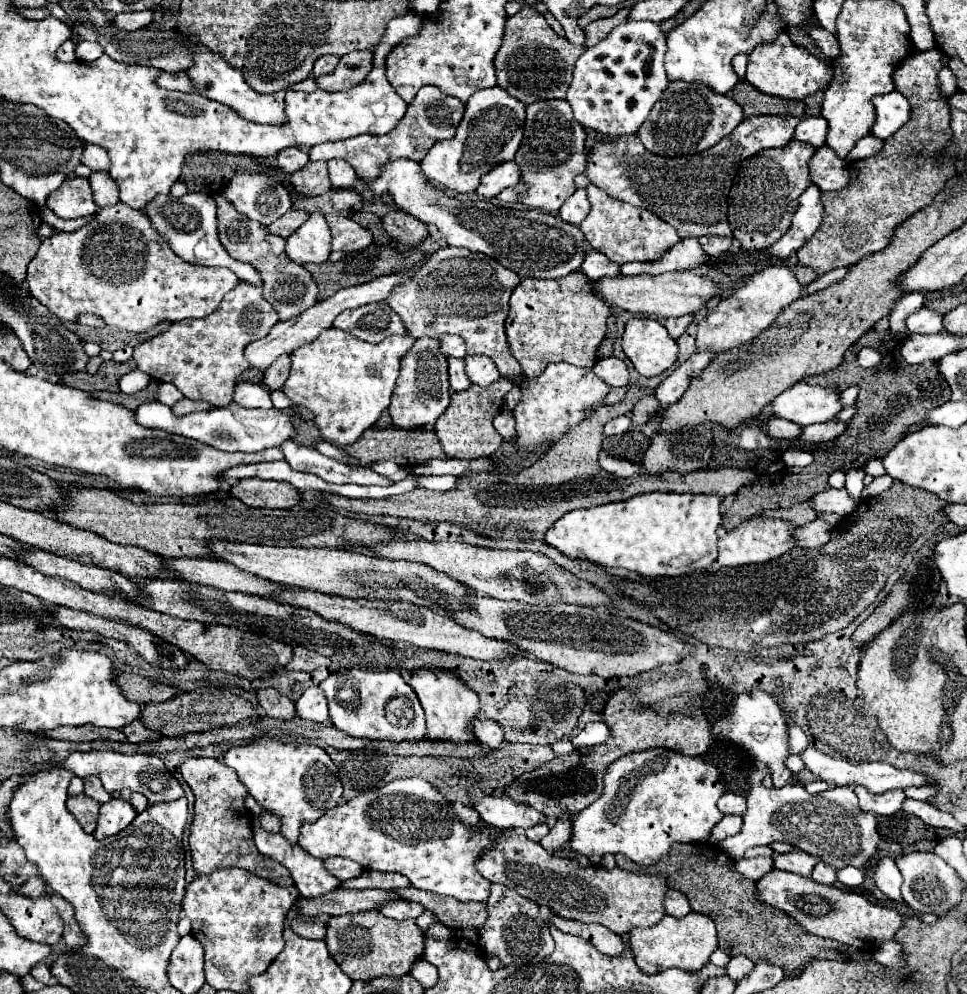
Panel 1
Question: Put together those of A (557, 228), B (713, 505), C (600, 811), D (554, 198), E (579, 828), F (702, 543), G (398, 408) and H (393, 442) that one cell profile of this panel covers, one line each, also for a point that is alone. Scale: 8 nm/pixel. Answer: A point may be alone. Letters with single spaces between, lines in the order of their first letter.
A
B F
C E
D
G
H

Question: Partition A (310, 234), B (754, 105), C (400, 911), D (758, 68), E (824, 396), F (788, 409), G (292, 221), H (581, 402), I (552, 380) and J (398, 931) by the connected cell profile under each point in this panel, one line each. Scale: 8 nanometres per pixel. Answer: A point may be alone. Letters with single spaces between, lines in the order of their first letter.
A
B
C
D
E F
G
H I
J

